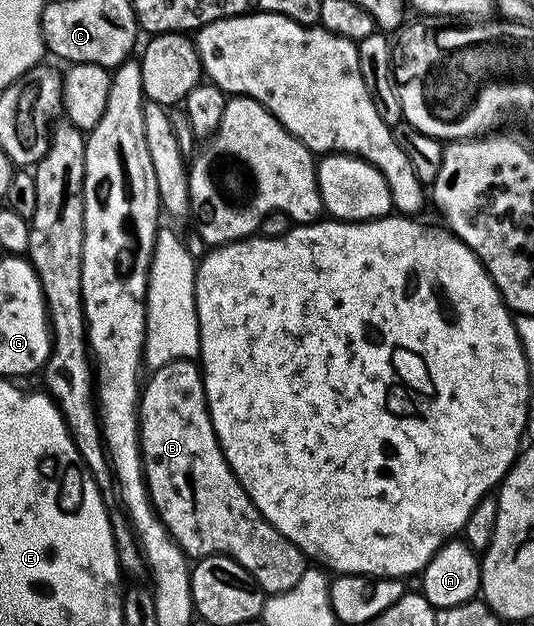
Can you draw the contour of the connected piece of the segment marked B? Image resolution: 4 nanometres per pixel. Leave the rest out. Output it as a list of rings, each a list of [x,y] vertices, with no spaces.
[[[179,358],[165,366],[155,367],[149,374],[152,375],[149,378],[147,375],[140,391],[140,452],[144,456],[144,476],[148,484],[148,494],[152,497],[152,506],[156,509],[156,514],[162,520],[162,524],[168,530],[170,537],[178,543],[180,549],[188,555],[189,559],[199,560],[209,558],[211,554],[224,554],[238,564],[242,564],[242,568],[246,568],[246,572],[250,572],[250,576],[254,576],[254,580],[264,589],[265,595],[281,594],[294,588],[294,584],[298,584],[298,580],[302,580],[304,575],[306,569],[305,556],[297,546],[290,544],[290,540],[286,540],[286,536],[282,536],[282,532],[278,532],[267,522],[262,516],[262,512],[258,512],[258,508],[254,508],[250,496],[246,496],[242,484],[228,467],[228,461],[218,444],[218,436],[214,432],[214,424],[210,420],[208,401],[204,391],[204,376],[200,372],[199,365],[193,359]]]

